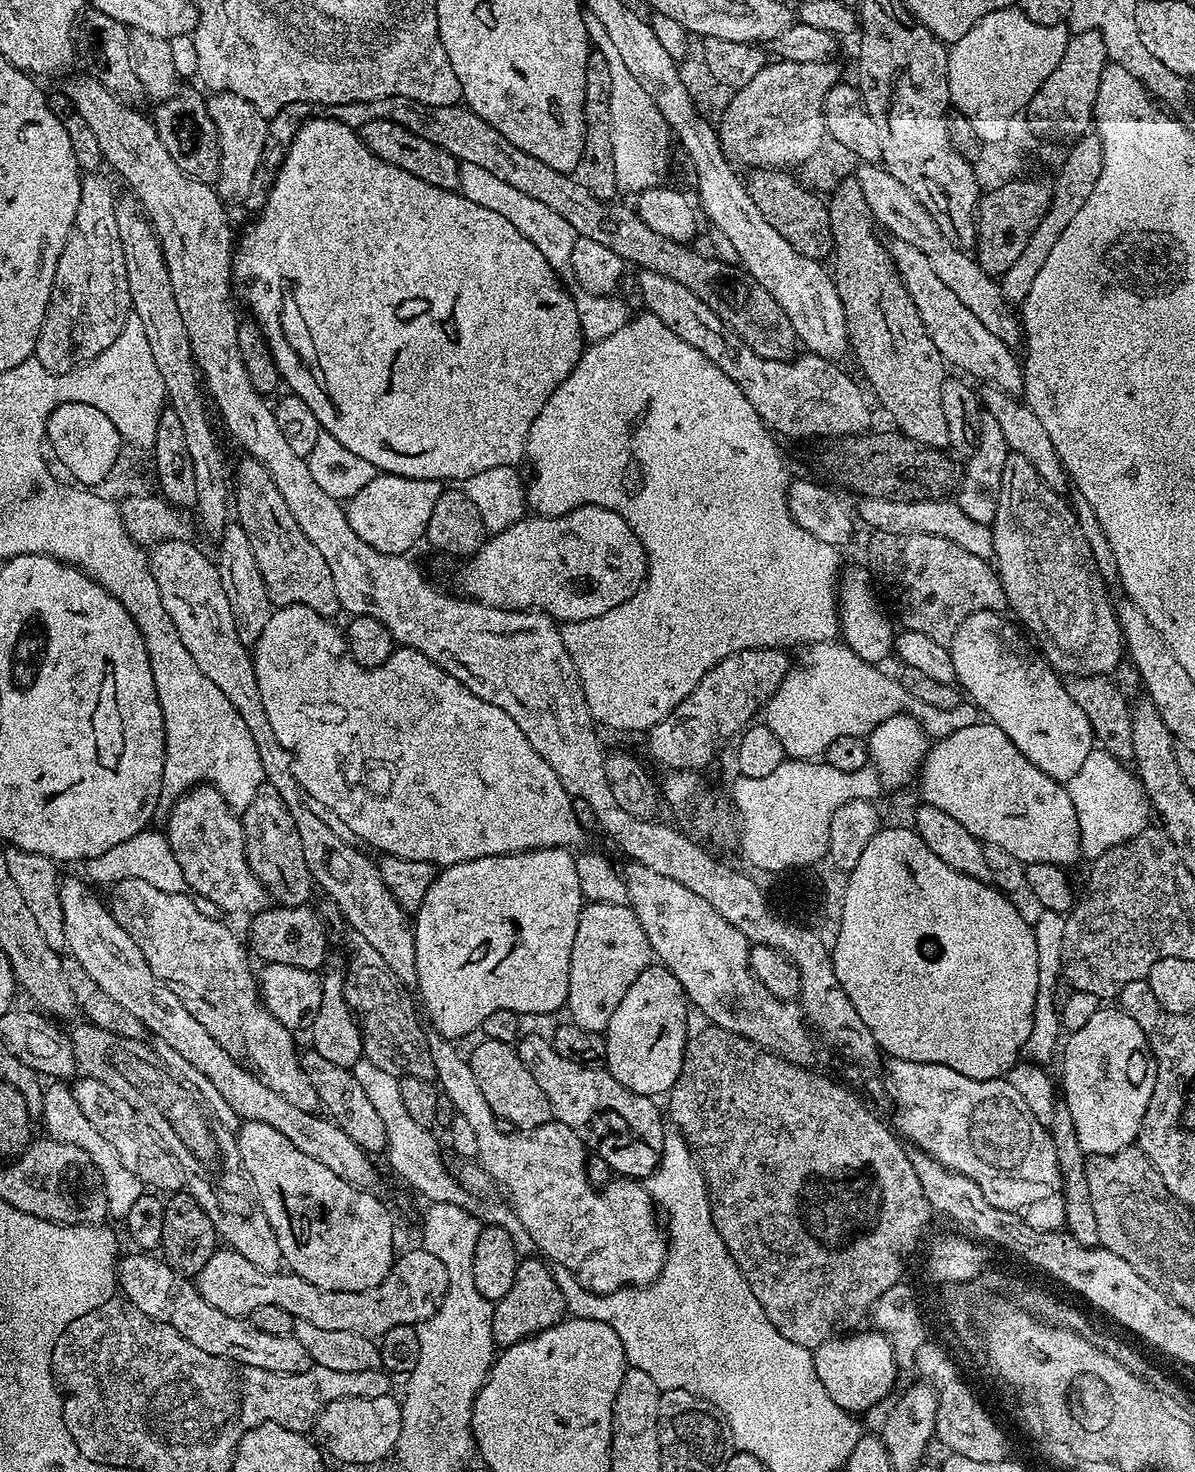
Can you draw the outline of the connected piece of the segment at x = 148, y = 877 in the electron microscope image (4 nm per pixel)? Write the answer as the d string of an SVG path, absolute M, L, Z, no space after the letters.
M154 828L144 829L126 842L120 842L105 853L83 861L82 868L83 877L94 886L100 884L110 888L127 878L137 878L167 893L185 893L188 888L182 868L168 847L167 837L161 831L154 831Z

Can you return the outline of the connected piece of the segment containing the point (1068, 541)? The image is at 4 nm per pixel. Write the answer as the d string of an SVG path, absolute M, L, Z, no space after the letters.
M1009 451L1006 466L1002 470L998 510L990 525L994 538L994 567L1002 582L1011 615L1027 629L1044 659L1057 673L1108 676L1119 666L1120 656L1122 660L1125 655L1124 638L1120 634L1120 623L1116 621L1113 601L1108 601L1109 589L1092 563L1090 546L1076 524L1071 503L1064 498L1061 493L1046 486L1038 470L1034 470L1034 466L1030 466L1022 454Z

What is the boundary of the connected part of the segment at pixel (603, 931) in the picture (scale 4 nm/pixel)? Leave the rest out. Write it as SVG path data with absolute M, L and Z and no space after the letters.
M585 903L578 918L578 934L574 934L574 950L570 954L566 1012L572 1015L569 1016L571 1023L582 1026L582 1030L607 1033L618 1002L622 1002L634 978L642 974L653 956L646 930L642 930L642 922L638 922L631 906L627 903Z

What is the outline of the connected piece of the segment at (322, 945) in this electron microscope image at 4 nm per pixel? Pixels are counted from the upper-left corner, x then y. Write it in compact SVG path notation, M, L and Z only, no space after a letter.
M308 904L302 906L269 906L262 912L255 913L248 924L248 936L246 935L246 944L250 949L251 955L257 961L264 964L281 964L282 966L298 966L298 970L319 973L325 967L324 959L328 956L328 933L324 920L321 919L321 913Z

